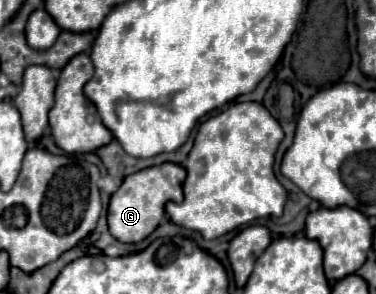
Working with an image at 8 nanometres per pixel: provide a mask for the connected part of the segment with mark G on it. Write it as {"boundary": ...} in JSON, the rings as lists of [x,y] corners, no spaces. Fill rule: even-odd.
{"boundary":[[[162,163],[128,175],[120,185],[120,189],[110,197],[110,207],[108,207],[110,233],[122,243],[138,243],[146,239],[164,217],[166,201],[182,201],[184,179],[186,171],[176,163]]]}

